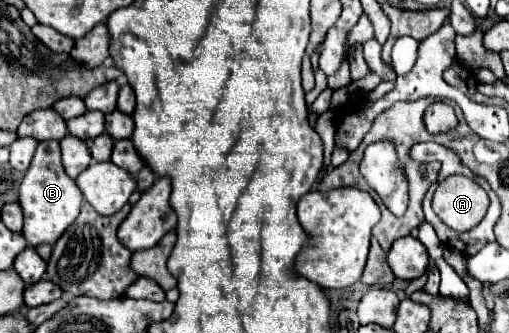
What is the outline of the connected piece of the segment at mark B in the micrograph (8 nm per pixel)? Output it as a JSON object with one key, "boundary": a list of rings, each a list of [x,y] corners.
{"boundary":[[[42,141],[32,157],[32,163],[20,185],[20,207],[24,211],[24,229],[22,235],[28,247],[38,247],[42,243],[54,245],[58,237],[74,223],[80,213],[82,193],[76,183],[66,175],[60,163],[60,145],[58,141]]]}

